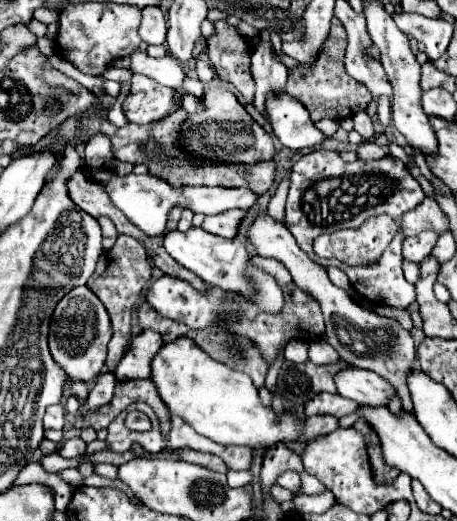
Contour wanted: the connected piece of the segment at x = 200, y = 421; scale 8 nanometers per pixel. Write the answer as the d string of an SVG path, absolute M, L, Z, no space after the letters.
M188 338L164 344L164 350L160 350L152 362L152 380L170 412L186 420L198 434L222 446L268 450L280 442L308 444L338 428L334 416L310 416L304 420L292 412L282 412L282 416L278 416L272 406L260 402L258 390L248 374L236 372L210 356L204 356L204 352L200 352Z

